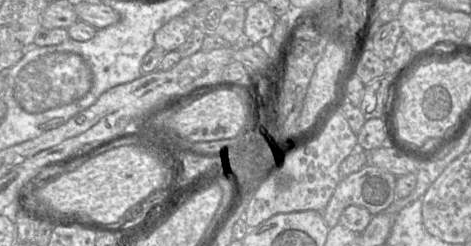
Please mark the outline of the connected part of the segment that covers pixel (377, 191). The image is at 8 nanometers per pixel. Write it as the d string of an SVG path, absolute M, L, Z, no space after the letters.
M366 164L359 171L343 177L336 186L328 204L321 212L328 228L333 228L339 222L342 211L350 205L366 208L372 216L385 211L396 199L396 176L389 171L373 164Z

